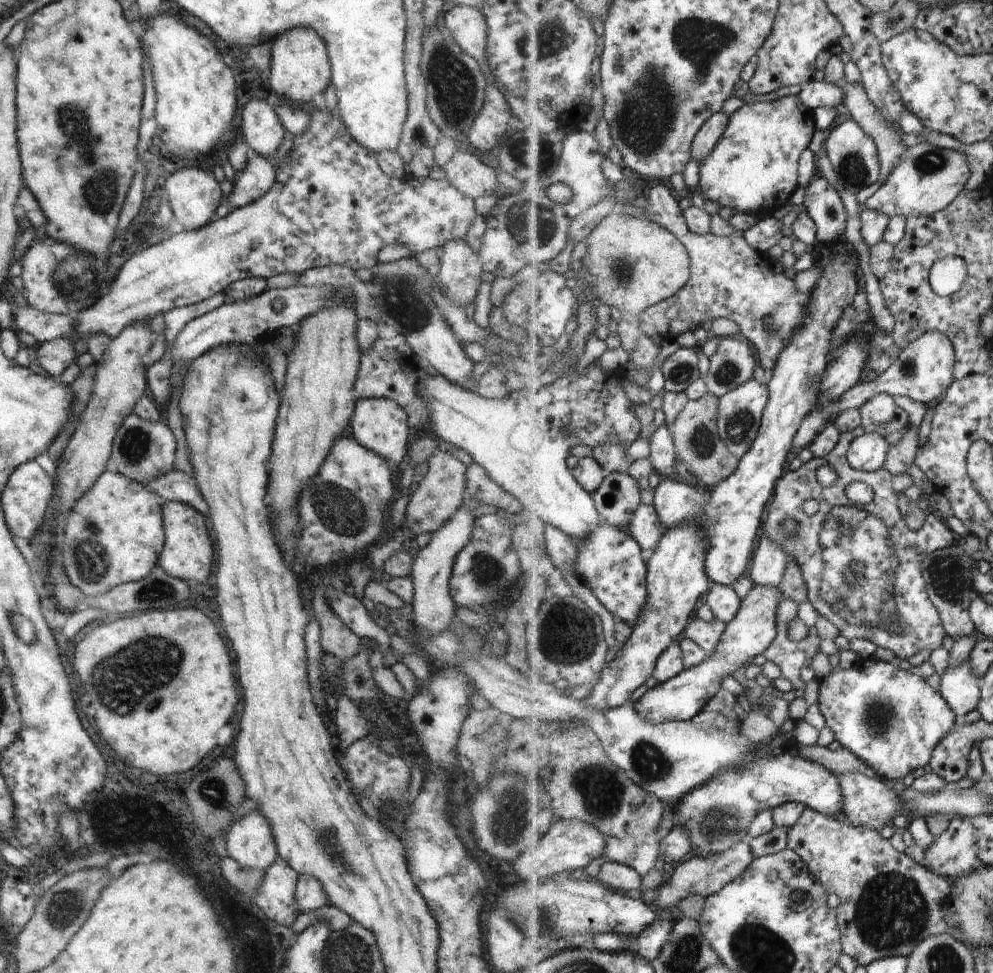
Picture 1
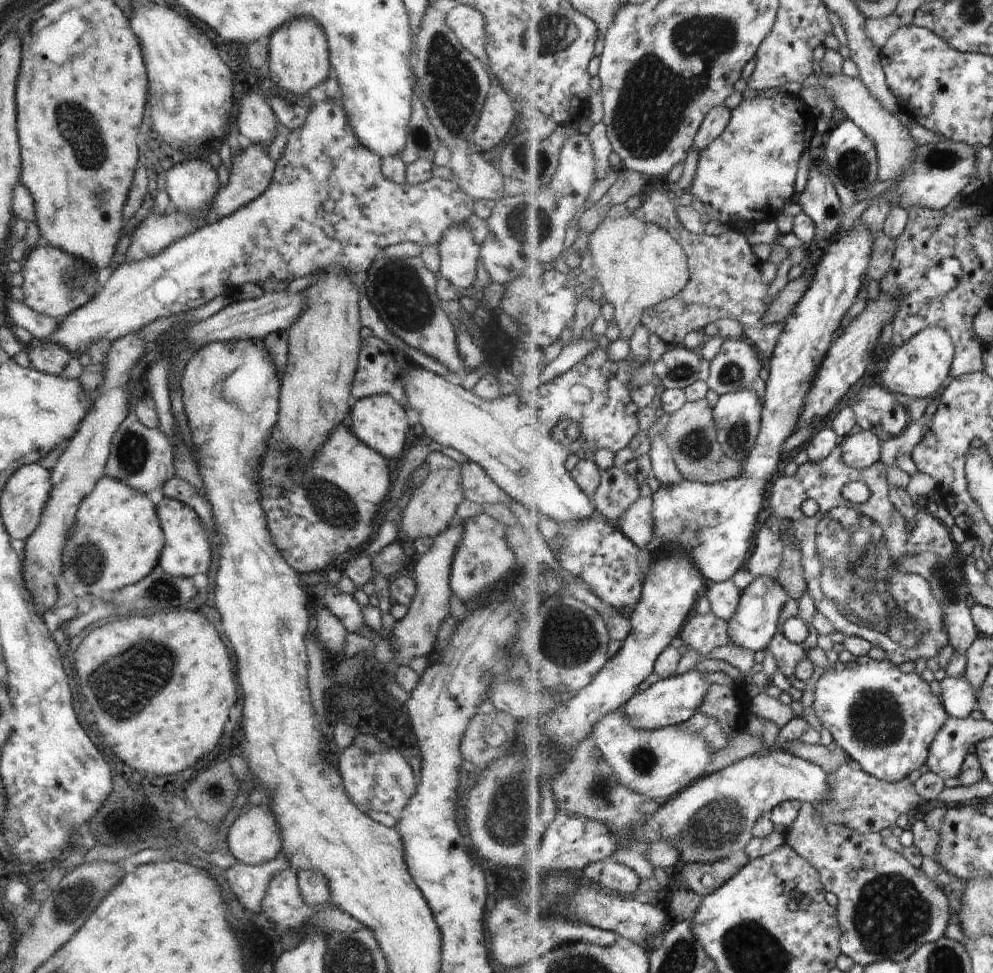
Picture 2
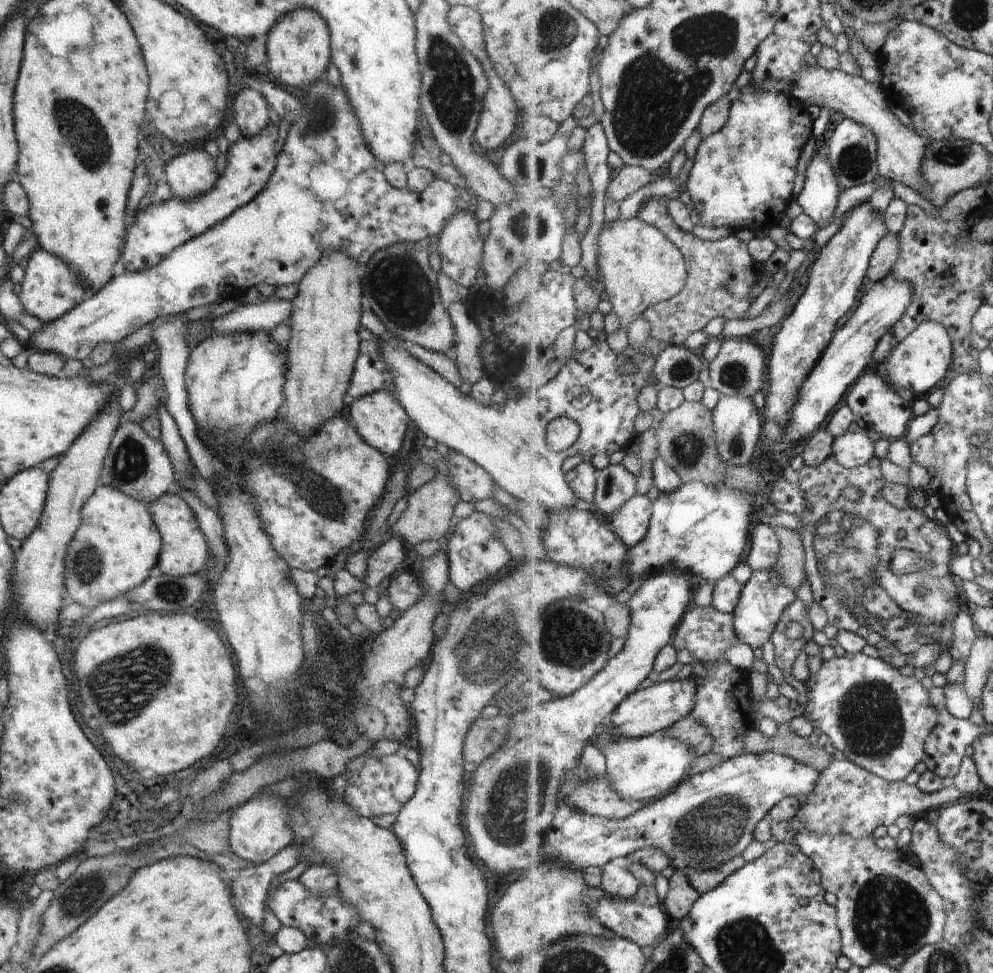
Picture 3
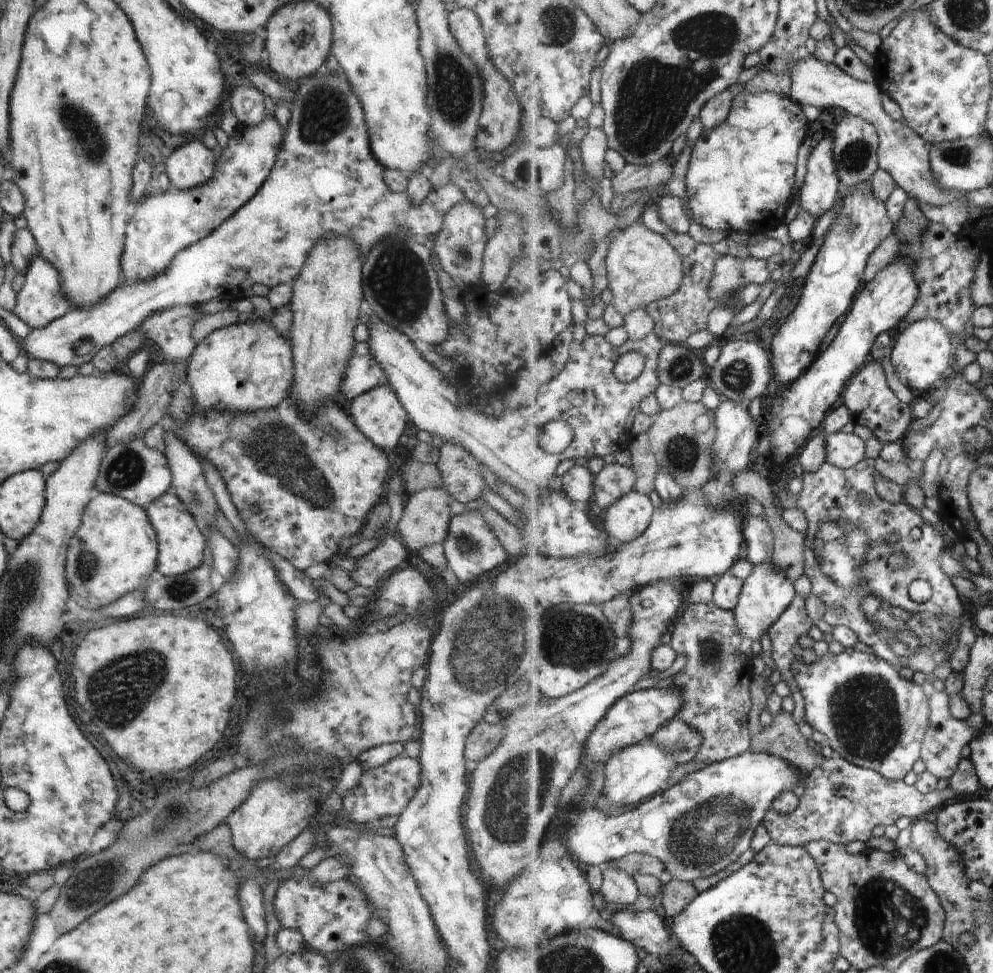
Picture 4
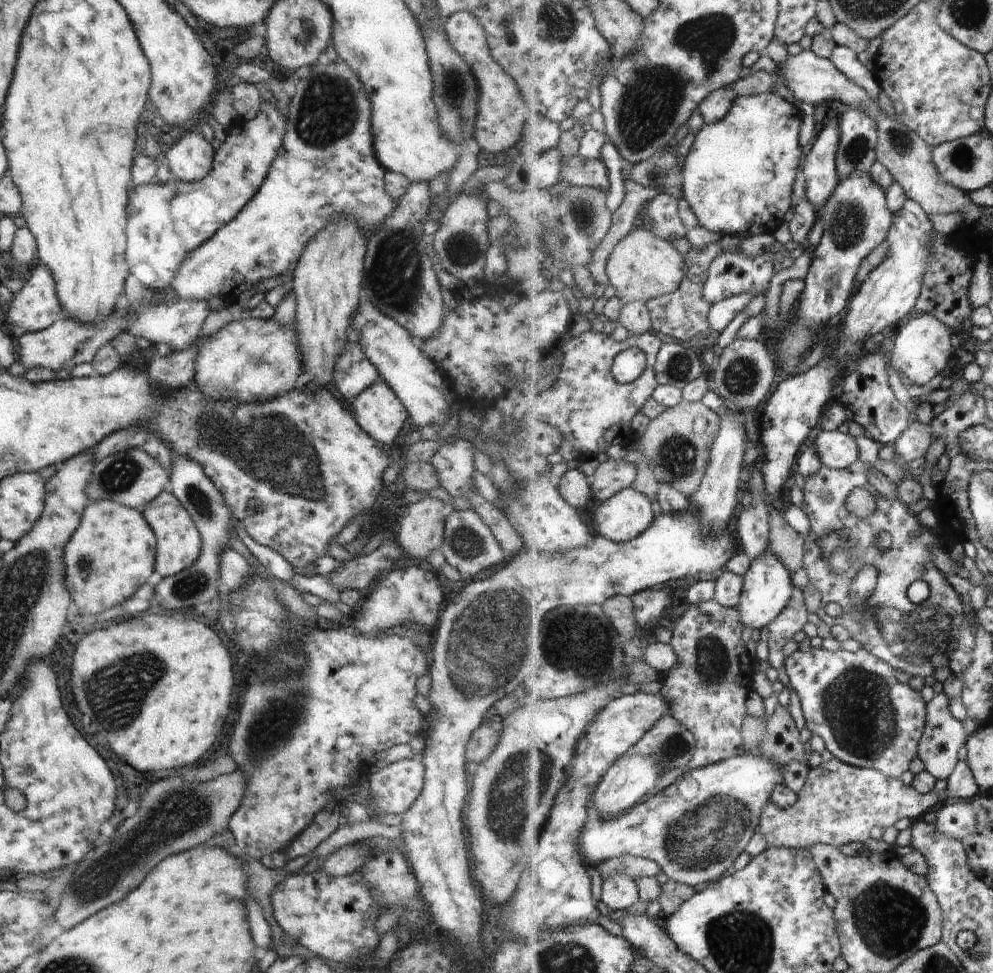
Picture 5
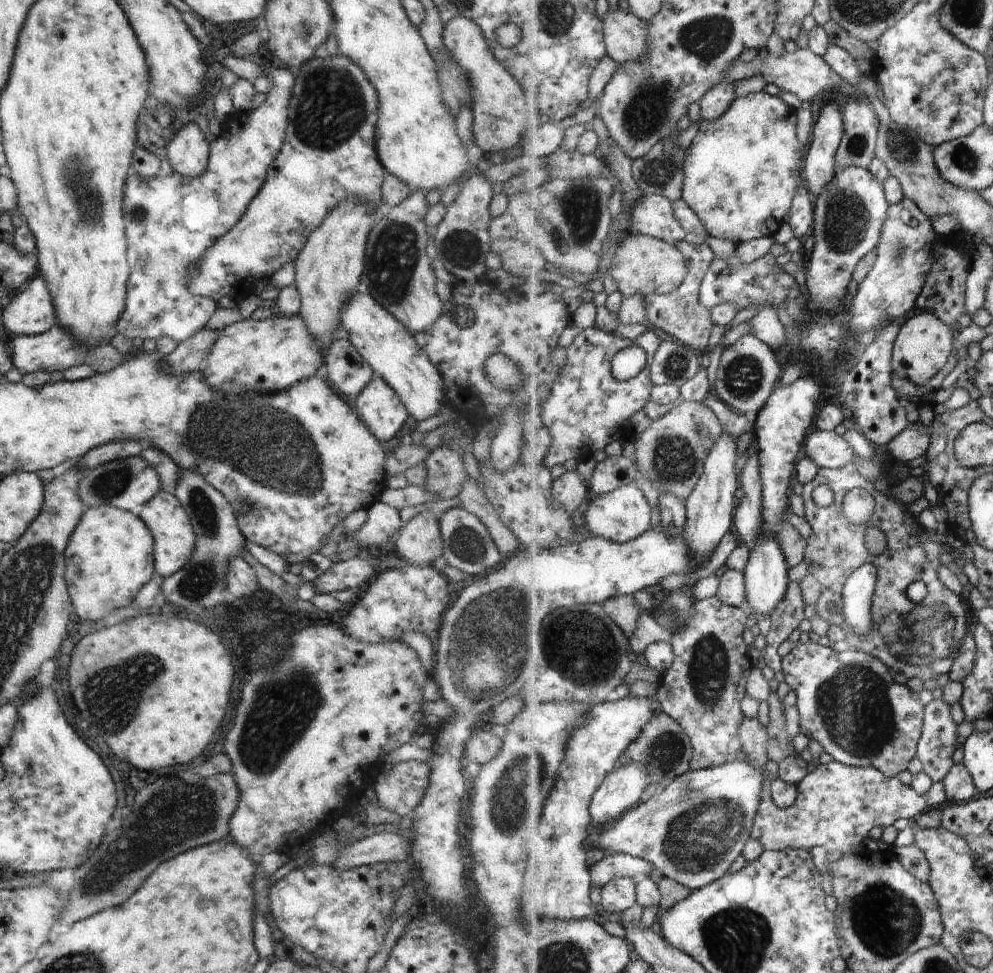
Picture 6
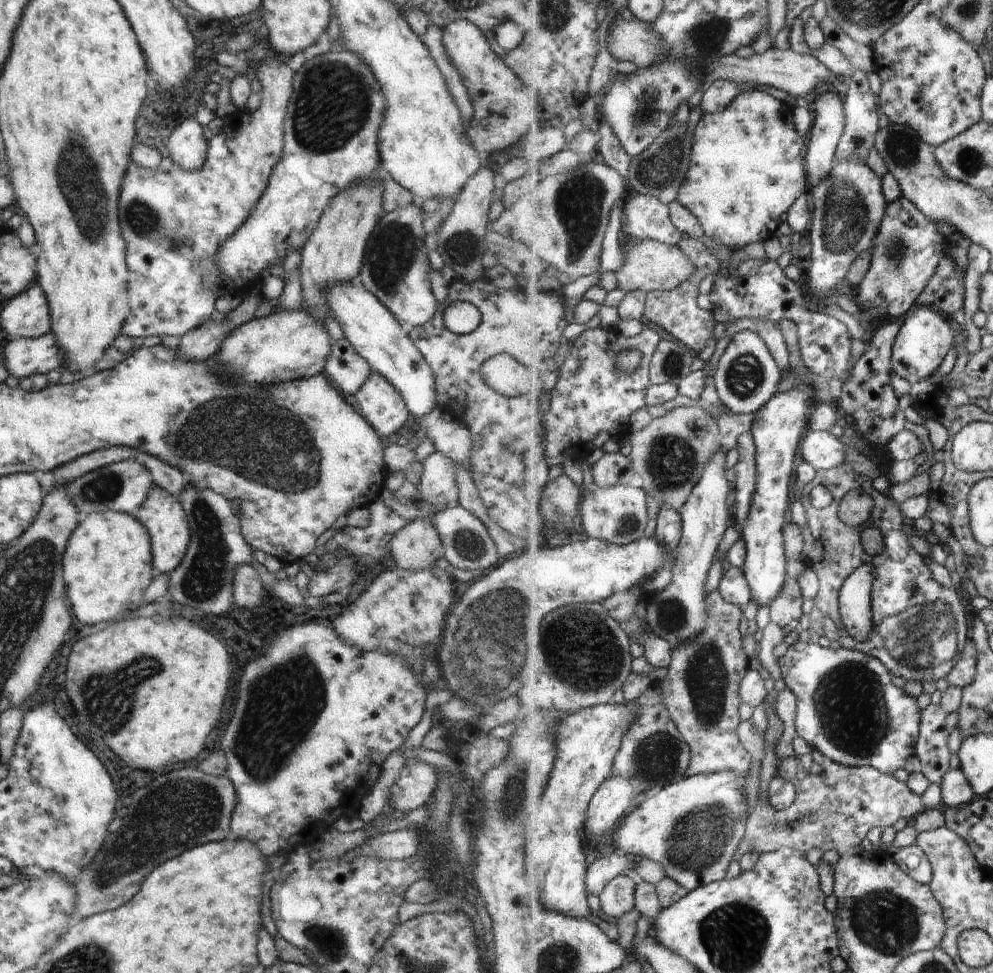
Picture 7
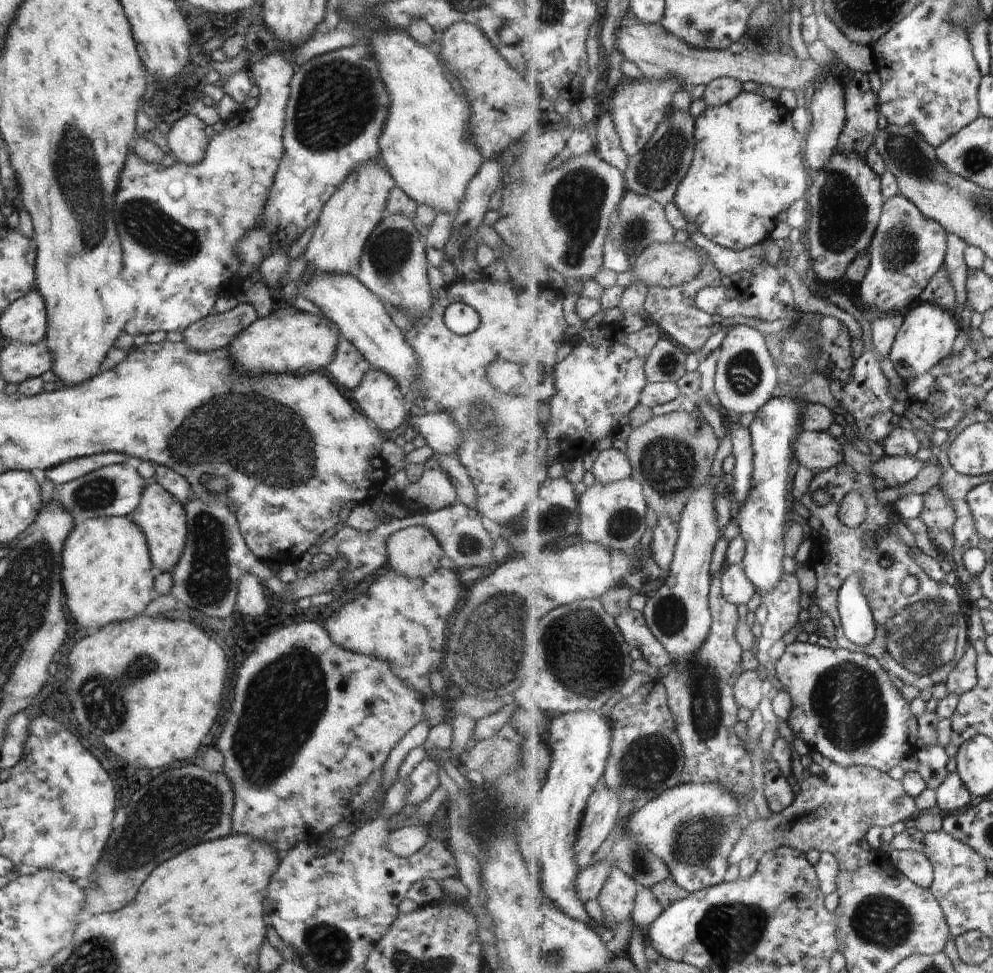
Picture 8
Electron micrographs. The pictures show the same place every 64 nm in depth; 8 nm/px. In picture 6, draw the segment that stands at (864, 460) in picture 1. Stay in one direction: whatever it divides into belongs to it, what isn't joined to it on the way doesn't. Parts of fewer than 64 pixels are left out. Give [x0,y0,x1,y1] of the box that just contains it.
[806,430,856,469]

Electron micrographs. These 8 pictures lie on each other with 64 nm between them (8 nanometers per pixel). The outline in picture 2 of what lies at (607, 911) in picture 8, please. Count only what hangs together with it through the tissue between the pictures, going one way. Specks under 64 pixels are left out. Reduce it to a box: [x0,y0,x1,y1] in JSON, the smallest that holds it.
[600,859,641,894]

